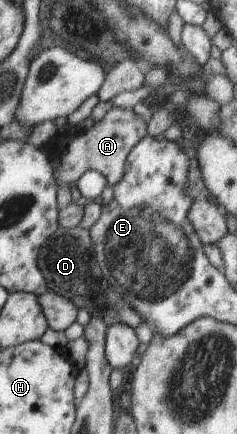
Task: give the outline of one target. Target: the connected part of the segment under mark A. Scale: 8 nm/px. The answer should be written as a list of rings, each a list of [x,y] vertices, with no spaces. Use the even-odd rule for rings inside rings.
[[[114,106],[89,130],[61,136],[61,140],[66,140],[65,145],[62,145],[61,140],[57,140],[51,150],[47,151],[52,152],[53,158],[60,161],[51,162],[51,166],[55,166],[55,178],[59,178],[59,187],[65,185],[71,188],[79,176],[83,176],[87,170],[97,171],[105,178],[107,186],[115,186],[125,174],[125,162],[131,150],[147,136],[147,122],[143,122],[132,109]],[[61,166],[67,166],[67,168],[61,168]]]

